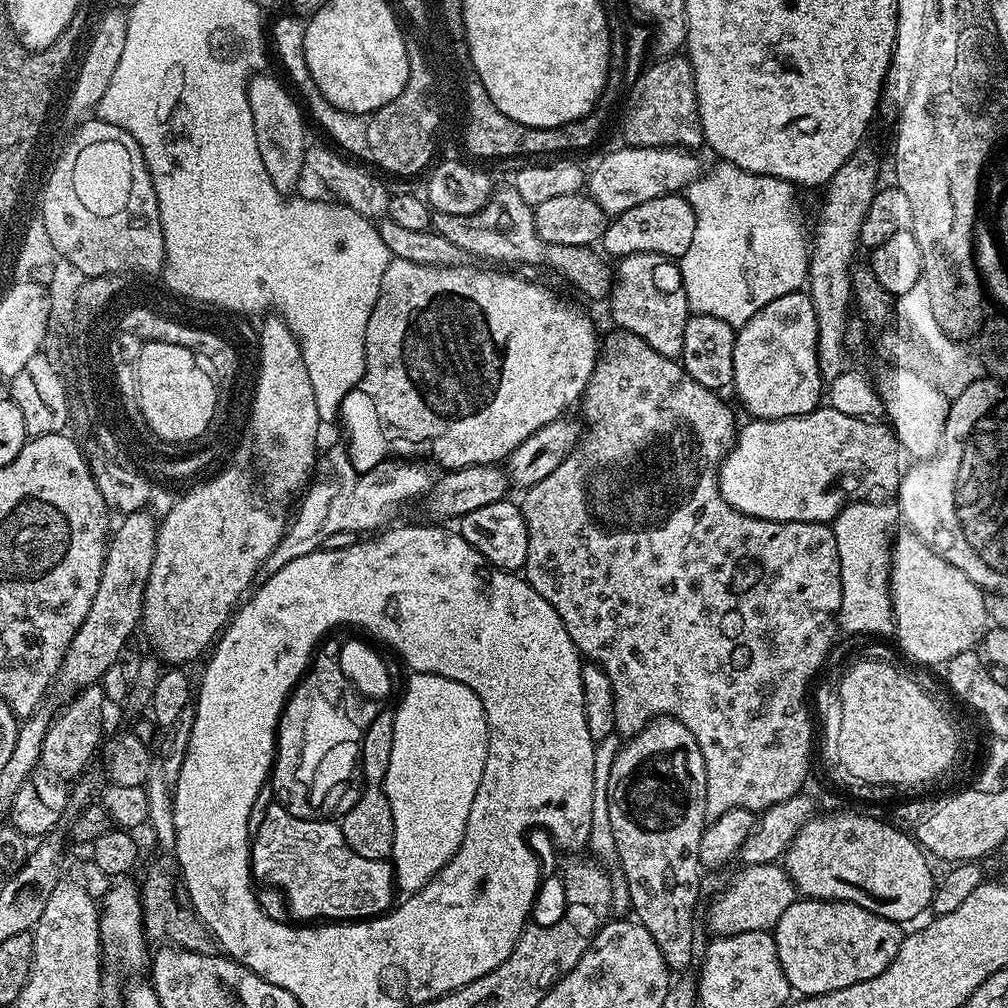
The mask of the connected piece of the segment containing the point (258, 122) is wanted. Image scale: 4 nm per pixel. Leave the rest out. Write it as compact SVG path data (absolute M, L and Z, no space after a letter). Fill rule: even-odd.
M253 75L248 82L250 114L254 114L254 134L258 138L258 154L262 154L262 166L266 166L266 174L272 172L272 168L299 168L304 172L305 113L287 87L284 89L274 77L264 75ZM299 107L302 113L300 113Z

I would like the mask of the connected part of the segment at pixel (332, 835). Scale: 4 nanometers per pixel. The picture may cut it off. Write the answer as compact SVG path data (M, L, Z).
M271 804L255 825L250 863L264 884L285 889L284 900L295 919L354 922L375 918L393 905L395 873L387 859L368 859L356 854L336 822L292 816L282 804Z

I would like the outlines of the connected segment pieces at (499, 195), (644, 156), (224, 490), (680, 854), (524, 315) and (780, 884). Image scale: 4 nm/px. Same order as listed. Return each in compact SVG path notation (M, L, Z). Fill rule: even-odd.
M510 186L497 187L488 201L472 214L446 214L436 212L430 224L434 231L446 242L454 242L469 257L481 256L484 260L497 260L497 265L537 264L557 272L564 280L569 280L578 291L592 300L603 301L611 291L612 272L607 268L605 257L599 251L591 252L588 246L558 246L542 242L532 226L533 209Z
M679 146L619 147L605 156L598 157L596 165L592 169L589 167L586 172L587 195L591 196L601 213L608 218L618 216L621 212L630 210L630 206L641 204L650 198L679 193L702 172L699 158L691 156L693 154L691 151Z
M242 470L208 480L190 494L181 495L177 504L165 514L164 520L162 516L159 521L154 566L150 568L144 595L142 628L148 631L152 652L165 665L188 666L184 664L198 659L200 652L207 653L213 647L214 641L232 619L234 609L253 587L256 571L286 534L286 520L270 512L269 505L257 503L255 498L248 497L248 492L252 493L248 480L248 473Z
M671 716L649 720L648 725L637 736L627 737L617 750L617 756L609 772L608 802L610 827L616 843L616 860L621 870L624 871L622 879L629 890L631 911L636 911L635 919L642 926L646 926L646 930L650 930L650 938L654 938L654 942L658 944L658 950L662 952L662 958L668 964L669 969L676 974L683 973L687 969L684 967L692 960L692 910L696 906L696 895L700 892L700 872L702 873L702 865L698 858L698 842L706 827L706 768L702 752L698 750L698 742L694 742L694 736Z
M389 259L386 274L382 274L378 302L370 314L370 322L366 322L364 376L360 380L359 388L346 394L339 414L339 419L345 420L353 428L350 448L353 453L361 452L365 456L362 462L364 468L372 468L375 464L382 463L385 458L424 458L427 452L444 470L469 468L479 464L496 466L507 461L510 453L522 446L522 442L526 442L530 434L542 430L542 426L550 422L561 419L567 413L564 411L581 399L598 355L598 336L592 333L587 320L580 313L572 313L570 309L556 304L555 298L540 284L531 284L530 281L522 280L518 276L507 276L504 270L487 272L484 268L468 267L439 268L418 262ZM364 424L377 424L380 433L377 436L364 437Z
M779 863L750 864L741 867L736 881L728 884L712 900L708 908L708 928L716 936L733 936L747 932L767 932L775 929L778 918L796 901L798 893L788 873Z

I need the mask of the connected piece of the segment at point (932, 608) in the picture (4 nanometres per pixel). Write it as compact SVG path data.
M911 542L912 544L895 545L894 555L890 560L890 575L888 577L888 591L890 593L890 603L892 606L892 622L894 625L894 637L900 643L900 648L912 660L917 660L920 664L937 664L943 666L948 663L950 658L954 658L963 652L973 651L977 647L978 637L981 635L982 627L980 628L980 612L982 616L982 604L978 600L978 589L975 584L971 584L961 572L956 568L951 568L943 560L937 559L935 555L929 552L926 548L922 547L919 543Z

